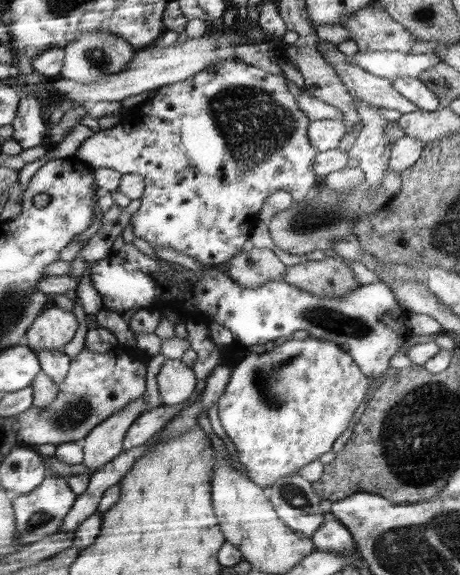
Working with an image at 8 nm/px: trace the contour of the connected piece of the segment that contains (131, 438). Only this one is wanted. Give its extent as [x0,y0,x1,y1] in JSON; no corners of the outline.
[123,403,186,451]

